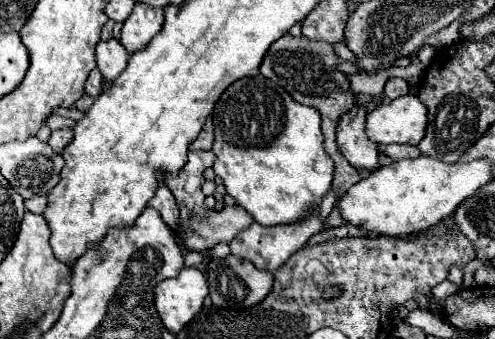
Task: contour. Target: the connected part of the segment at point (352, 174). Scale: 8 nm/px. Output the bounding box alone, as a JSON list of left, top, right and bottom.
[260,33,362,201]

